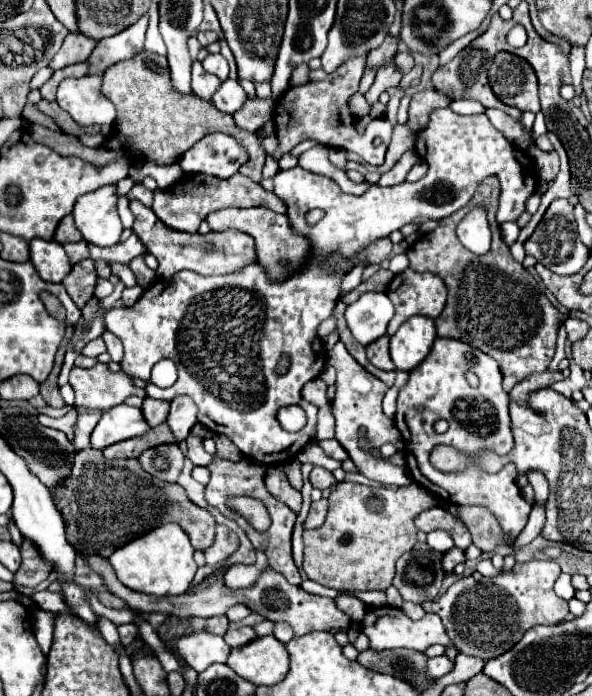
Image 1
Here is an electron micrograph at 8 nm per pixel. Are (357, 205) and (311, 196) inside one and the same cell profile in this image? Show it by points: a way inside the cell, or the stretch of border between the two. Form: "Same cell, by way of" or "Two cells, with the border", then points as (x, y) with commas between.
Same cell, by way of (334, 204)

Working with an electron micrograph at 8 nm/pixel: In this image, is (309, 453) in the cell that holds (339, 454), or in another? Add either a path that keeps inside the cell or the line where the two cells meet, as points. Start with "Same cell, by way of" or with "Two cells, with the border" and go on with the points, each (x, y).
Two cells, with the border (318, 443), (318, 445), (323, 449), (323, 452), (329, 458), (334, 458), (335, 460), (342, 462)

